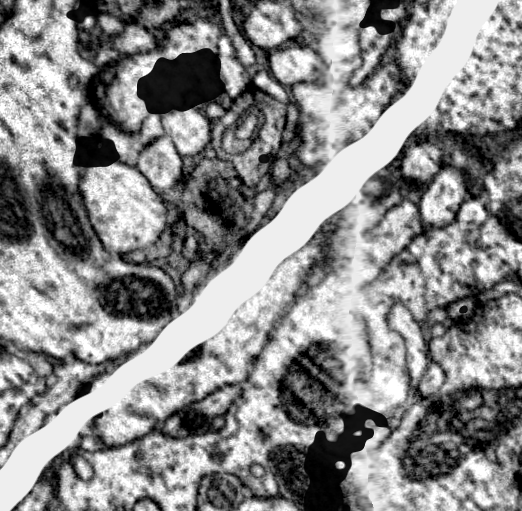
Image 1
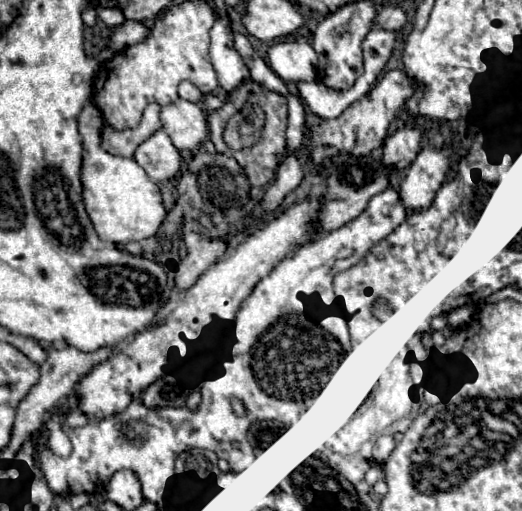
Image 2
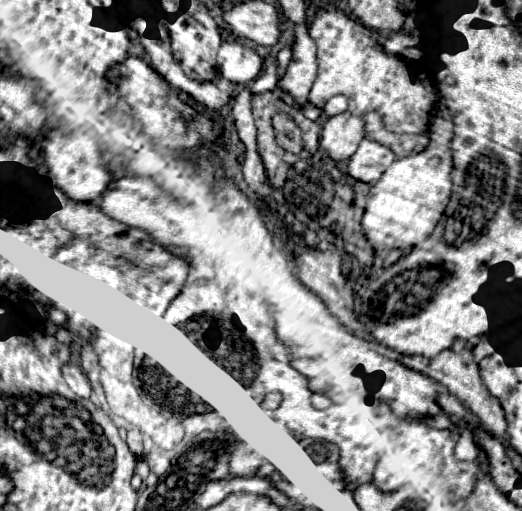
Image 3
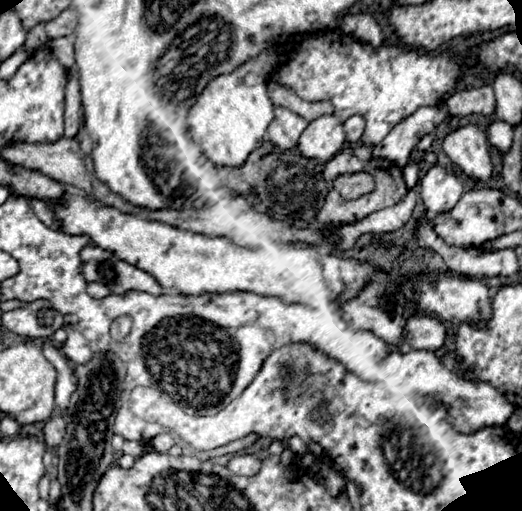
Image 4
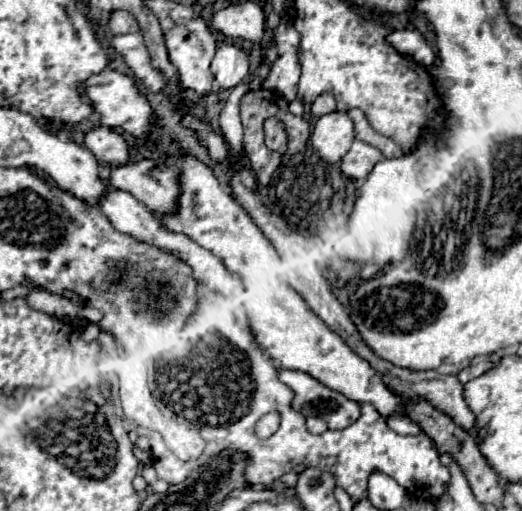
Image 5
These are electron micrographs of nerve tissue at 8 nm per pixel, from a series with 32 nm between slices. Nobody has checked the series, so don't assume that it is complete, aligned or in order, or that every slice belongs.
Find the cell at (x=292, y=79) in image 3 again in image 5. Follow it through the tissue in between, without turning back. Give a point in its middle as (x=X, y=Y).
(x=283, y=76)

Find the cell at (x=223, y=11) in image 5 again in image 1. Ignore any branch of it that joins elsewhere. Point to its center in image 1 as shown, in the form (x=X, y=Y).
(x=271, y=24)

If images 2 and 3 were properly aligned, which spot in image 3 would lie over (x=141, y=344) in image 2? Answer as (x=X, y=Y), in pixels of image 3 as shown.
(x=381, y=360)

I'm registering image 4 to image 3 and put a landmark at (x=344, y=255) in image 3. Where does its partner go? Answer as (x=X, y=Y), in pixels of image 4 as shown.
(x=229, y=187)

